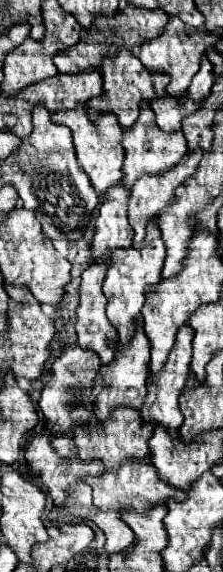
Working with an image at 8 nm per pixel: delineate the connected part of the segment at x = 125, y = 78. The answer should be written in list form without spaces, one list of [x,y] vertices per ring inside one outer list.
[[[120,51],[116,55],[116,59],[106,59],[102,65],[102,77],[104,77],[104,95],[88,101],[88,105],[86,105],[88,115],[94,121],[98,113],[114,113],[118,117],[118,123],[124,129],[130,129],[136,123],[140,105],[144,101],[166,97],[166,87],[170,83],[170,75],[150,73],[146,67],[142,67],[140,59],[136,55],[132,55],[130,51]]]

